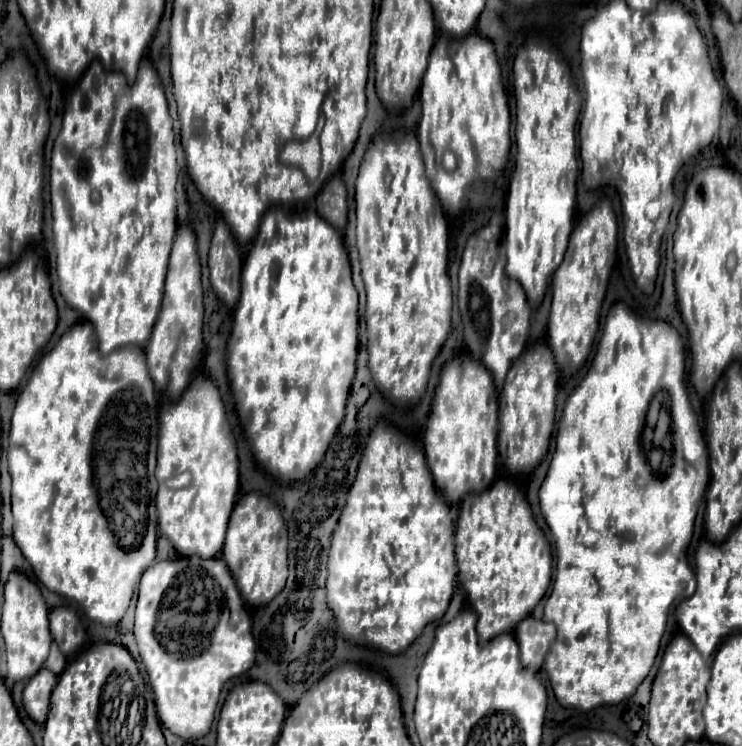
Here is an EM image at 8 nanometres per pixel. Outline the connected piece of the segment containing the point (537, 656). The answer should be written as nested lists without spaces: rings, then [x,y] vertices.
[[[528,615],[516,627],[516,639],[520,645],[520,659],[524,667],[540,669],[544,657],[556,639],[556,627],[552,623],[544,623]]]

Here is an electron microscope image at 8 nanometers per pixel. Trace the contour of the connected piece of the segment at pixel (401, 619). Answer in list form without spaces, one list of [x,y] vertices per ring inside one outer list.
[[[378,421],[362,449],[362,463],[358,465],[354,487],[348,491],[346,507],[334,529],[328,553],[326,599],[336,615],[338,629],[352,641],[370,643],[396,655],[404,651],[430,621],[446,613],[454,585],[454,519],[450,505],[434,485],[422,447],[414,439],[408,439],[398,427]]]

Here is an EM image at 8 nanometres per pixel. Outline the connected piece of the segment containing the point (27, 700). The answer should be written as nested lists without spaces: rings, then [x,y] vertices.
[[[42,667],[42,671],[38,671],[38,675],[34,675],[34,679],[28,679],[28,683],[24,687],[24,709],[38,723],[46,721],[50,695],[52,695],[56,681],[58,681],[58,677],[50,669]]]

